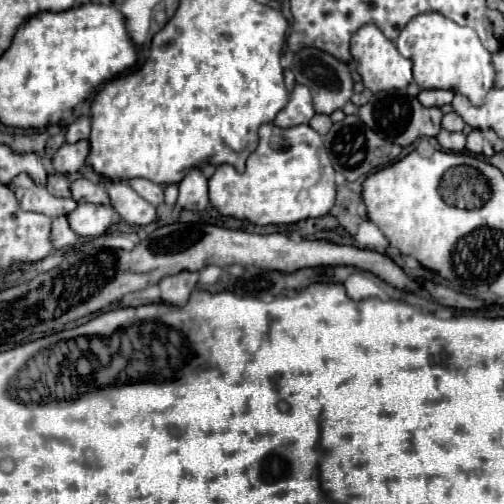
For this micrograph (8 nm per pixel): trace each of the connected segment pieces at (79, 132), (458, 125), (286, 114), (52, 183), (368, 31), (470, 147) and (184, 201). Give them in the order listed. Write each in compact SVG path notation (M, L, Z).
M79 117L67 129L67 143L75 143L79 139L87 139L89 133L91 133L91 119L89 117Z
M447 113L443 117L443 121L441 121L441 127L447 129L447 131L463 131L465 123L463 123L463 119L457 113Z
M295 85L289 103L277 113L275 125L279 127L295 127L301 123L309 123L309 119L315 115L311 91L305 85Z
M47 175L47 191L55 197L69 197L69 179L65 175Z
M373 23L363 25L361 29L357 29L351 37L351 55L353 55L353 63L355 69L359 71L365 87L371 93L379 93L379 91L387 91L387 89L405 89L413 77L411 77L411 61L407 57L403 57L395 43L389 41L381 29Z
M473 129L467 135L467 151L471 151L471 153L483 153L483 145L485 145L483 133L479 129Z
M191 169L187 177L179 183L179 199L177 205L189 211L203 211L209 203L207 195L207 179L199 169Z

